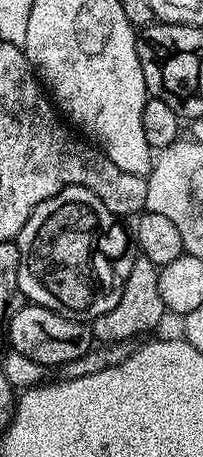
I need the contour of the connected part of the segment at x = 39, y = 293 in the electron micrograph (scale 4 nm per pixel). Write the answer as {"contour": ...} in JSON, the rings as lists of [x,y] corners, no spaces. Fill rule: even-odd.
{"contour":[[[69,186],[54,198],[46,198],[32,211],[18,237],[21,297],[66,318],[85,322],[114,310],[118,298],[122,298],[126,278],[130,278],[130,266],[137,258],[129,229],[127,232],[120,224],[123,223],[102,206],[102,198],[82,186]],[[103,252],[108,252],[108,284],[103,284],[92,269],[92,259]]]}

